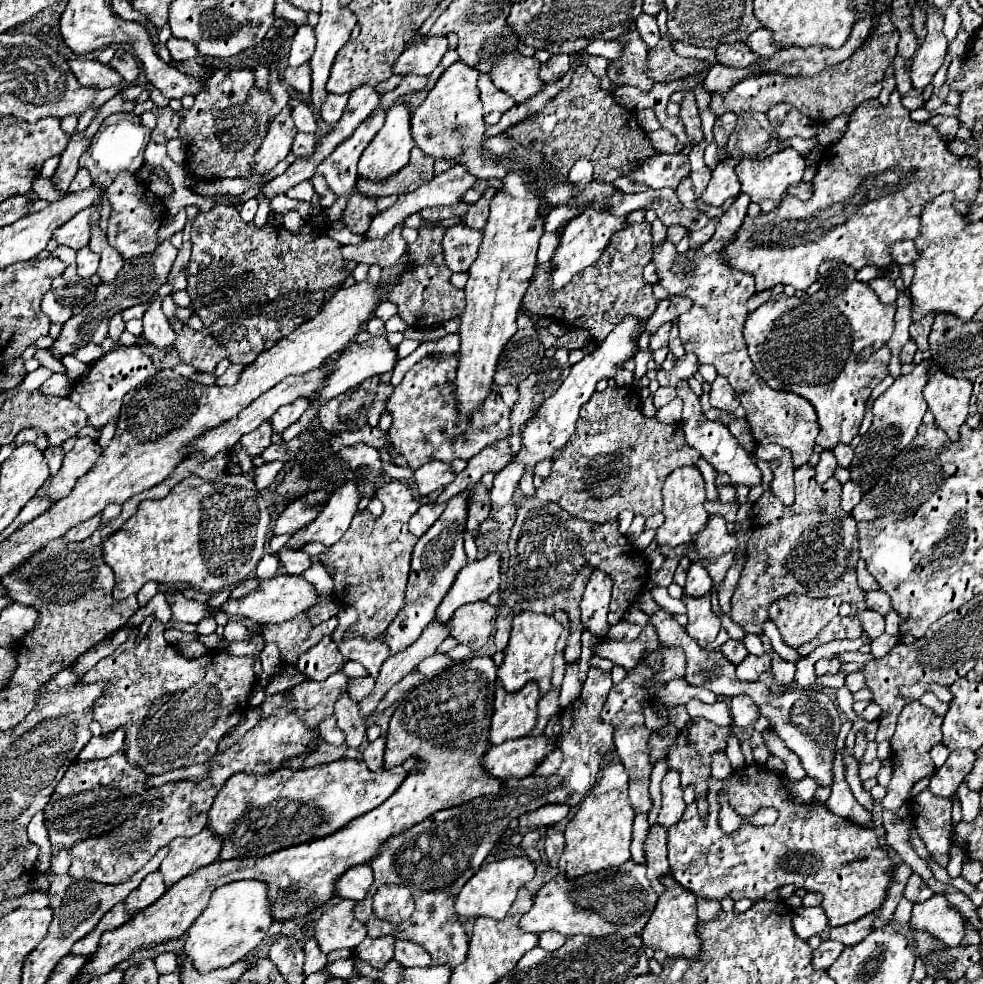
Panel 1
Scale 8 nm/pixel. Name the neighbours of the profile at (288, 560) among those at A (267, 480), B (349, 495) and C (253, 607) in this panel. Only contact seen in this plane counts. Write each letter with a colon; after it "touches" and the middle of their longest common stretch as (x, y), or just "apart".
A: apart
B: touches (292, 548)
C: touches (290, 573)

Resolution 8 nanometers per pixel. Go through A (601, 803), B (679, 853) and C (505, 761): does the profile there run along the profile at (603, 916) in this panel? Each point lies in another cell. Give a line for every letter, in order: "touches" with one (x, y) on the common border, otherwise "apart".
A: touches (592, 872)
B: apart
C: apart

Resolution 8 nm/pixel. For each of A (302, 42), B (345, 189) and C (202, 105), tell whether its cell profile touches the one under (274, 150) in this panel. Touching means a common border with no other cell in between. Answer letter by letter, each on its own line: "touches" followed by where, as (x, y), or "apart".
A: apart
B: apart
C: touches (256, 151)

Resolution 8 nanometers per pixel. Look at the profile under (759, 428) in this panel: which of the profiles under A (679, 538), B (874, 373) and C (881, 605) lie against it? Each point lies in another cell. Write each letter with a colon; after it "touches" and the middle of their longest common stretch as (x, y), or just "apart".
A: apart
B: touches (778, 389)
C: apart

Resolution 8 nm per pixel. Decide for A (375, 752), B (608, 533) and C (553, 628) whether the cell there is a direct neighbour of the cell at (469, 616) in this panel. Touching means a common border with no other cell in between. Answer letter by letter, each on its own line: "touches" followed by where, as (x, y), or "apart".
A: apart
B: touches (493, 621)
C: apart

